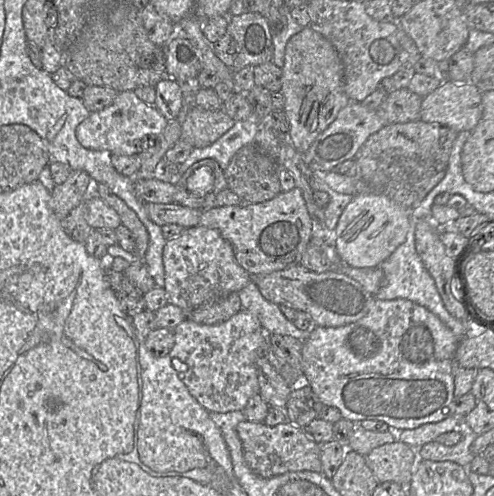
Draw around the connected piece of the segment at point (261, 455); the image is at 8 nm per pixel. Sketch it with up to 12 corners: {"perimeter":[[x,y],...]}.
{"perimeter":[[241,421],[248,467],[263,478],[321,472],[320,445],[286,421]]}

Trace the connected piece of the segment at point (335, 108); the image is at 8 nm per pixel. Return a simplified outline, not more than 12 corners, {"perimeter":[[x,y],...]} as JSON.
{"perimeter":[[309,26],[280,92],[301,154],[350,101],[336,49]]}

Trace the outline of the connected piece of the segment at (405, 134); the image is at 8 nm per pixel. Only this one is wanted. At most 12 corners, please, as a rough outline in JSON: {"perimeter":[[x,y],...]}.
{"perimeter":[[385,124],[357,178],[414,209],[444,177],[457,131]]}

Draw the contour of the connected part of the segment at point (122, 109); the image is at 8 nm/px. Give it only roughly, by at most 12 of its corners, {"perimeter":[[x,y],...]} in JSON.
{"perimeter":[[132,90],[76,128],[86,149],[138,155],[168,120]]}

